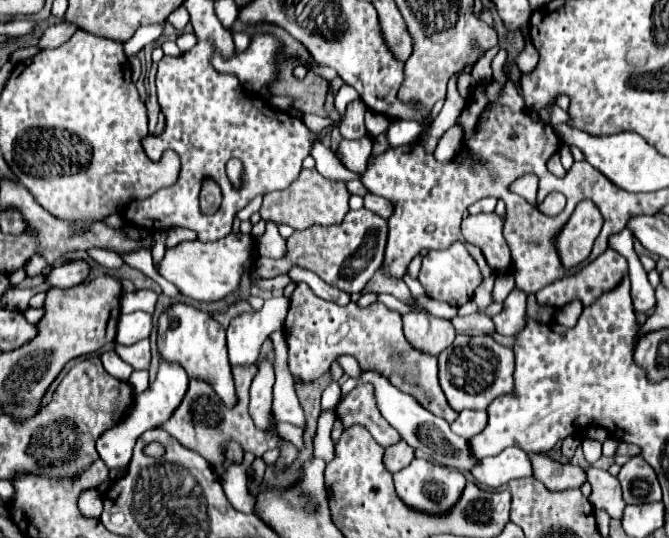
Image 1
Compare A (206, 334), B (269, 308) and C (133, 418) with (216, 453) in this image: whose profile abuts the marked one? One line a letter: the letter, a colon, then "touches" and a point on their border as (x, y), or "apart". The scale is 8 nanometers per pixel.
A: touches (216, 393)
B: touches (243, 364)
C: touches (178, 405)

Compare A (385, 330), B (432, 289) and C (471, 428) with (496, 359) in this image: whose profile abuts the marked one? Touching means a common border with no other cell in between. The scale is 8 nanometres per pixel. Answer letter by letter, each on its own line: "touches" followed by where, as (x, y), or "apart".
A: touches (442, 389)
B: apart
C: touches (472, 409)

